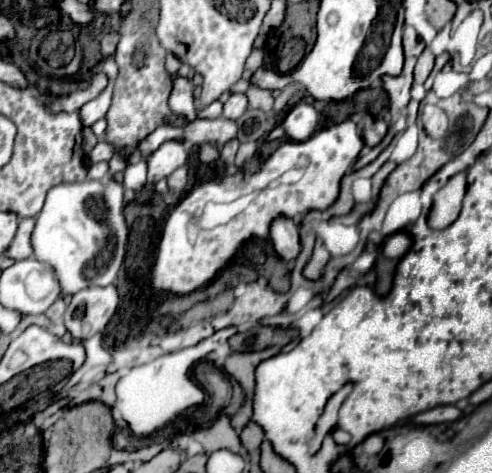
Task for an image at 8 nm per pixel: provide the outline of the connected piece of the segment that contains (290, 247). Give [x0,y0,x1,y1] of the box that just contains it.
[270,218,302,260]

